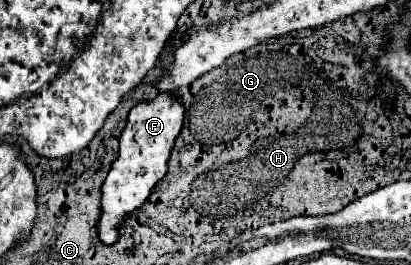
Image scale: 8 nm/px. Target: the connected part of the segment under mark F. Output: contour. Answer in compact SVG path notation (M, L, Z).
M159 91L155 99L135 105L129 113L127 125L119 139L119 157L113 161L111 171L101 187L101 217L97 221L99 241L113 245L119 239L119 227L131 217L151 195L153 187L167 173L167 161L171 147L181 133L185 107L173 93Z

